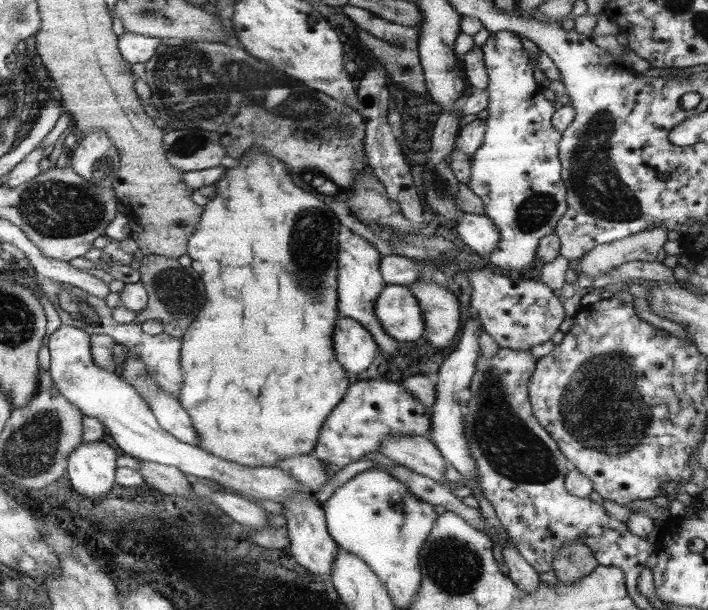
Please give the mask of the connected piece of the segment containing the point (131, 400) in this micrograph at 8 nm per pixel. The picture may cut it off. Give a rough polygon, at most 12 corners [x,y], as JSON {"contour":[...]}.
{"contour":[[91,334],[48,337],[54,386],[128,455],[260,500],[309,492],[278,467],[242,466],[182,442]]}

